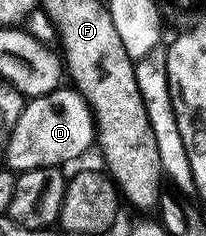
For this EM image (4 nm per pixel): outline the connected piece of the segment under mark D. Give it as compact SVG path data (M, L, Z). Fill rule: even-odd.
M60 87L43 97L30 98L24 104L25 117L25 169L66 166L66 161L75 161L91 144L97 141L97 117L83 94L74 87Z

